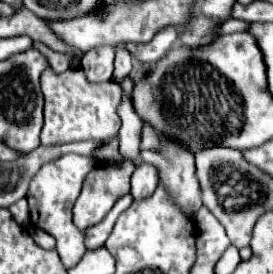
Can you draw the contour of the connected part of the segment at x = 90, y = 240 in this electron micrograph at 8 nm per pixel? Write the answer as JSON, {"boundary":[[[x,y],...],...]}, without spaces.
{"boundary":[[[127,192],[125,196],[121,196],[117,202],[115,202],[115,206],[109,210],[109,214],[99,222],[99,224],[95,224],[95,226],[91,226],[91,228],[87,228],[85,230],[85,246],[87,246],[87,250],[97,250],[97,248],[101,248],[103,244],[105,244],[105,240],[109,238],[109,234],[111,234],[111,230],[113,230],[113,226],[115,226],[115,220],[119,218],[119,214],[123,212],[123,210],[127,210],[127,206],[133,202],[133,198],[131,198],[131,194]]]}

